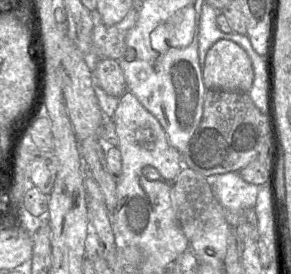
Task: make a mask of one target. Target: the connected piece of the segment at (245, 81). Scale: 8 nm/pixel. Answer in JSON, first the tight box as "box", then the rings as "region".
{"box":[202,39,254,93],"region":[[[225,39],[218,40],[207,52],[202,74],[207,89],[248,93],[254,81],[253,65],[247,52]]]}

